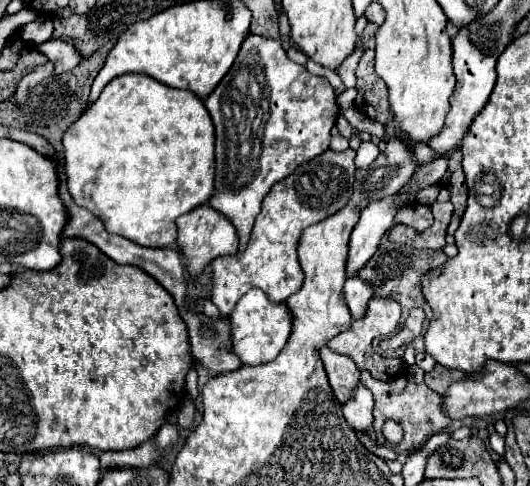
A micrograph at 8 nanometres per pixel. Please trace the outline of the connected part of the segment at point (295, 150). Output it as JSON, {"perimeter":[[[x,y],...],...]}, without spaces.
{"perimeter":[[[249,34],[231,70],[205,100],[205,106],[215,124],[217,138],[215,192],[209,204],[235,224],[240,238],[238,253],[244,252],[247,247],[255,216],[259,214],[261,202],[269,194],[271,186],[287,178],[305,160],[311,160],[329,148],[329,132],[339,116],[335,98],[337,96],[333,86],[323,76],[313,76],[305,66],[289,60],[279,40]]]}

